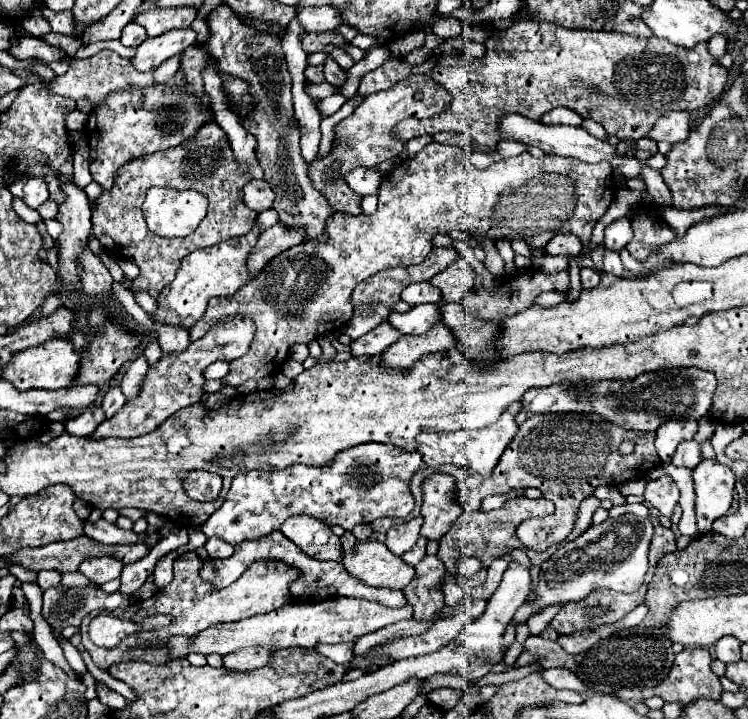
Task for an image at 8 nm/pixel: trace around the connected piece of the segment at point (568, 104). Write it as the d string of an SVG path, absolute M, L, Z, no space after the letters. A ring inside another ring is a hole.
M520 20L512 24L506 30L492 32L486 40L486 54L482 58L472 58L470 54L432 54L424 64L410 66L406 58L390 56L382 66L376 70L364 74L360 78L358 94L362 98L388 90L396 82L406 80L410 74L426 74L434 76L438 84L442 84L452 94L452 104L442 112L440 116L418 120L406 118L398 123L392 136L396 140L410 140L416 136L430 134L444 130L462 132L472 140L474 152L496 152L498 142L502 140L498 136L498 122L504 114L520 114L530 120L540 120L546 112L554 108L570 108L578 112L582 118L592 118L594 122L602 124L604 130L610 136L616 136L618 140L624 138L644 138L646 132L654 126L654 122L668 110L696 110L702 106L708 106L720 98L720 94L726 88L728 72L722 64L712 60L708 54L708 42L698 44L696 48L676 48L674 44L668 44L666 40L652 38L652 40L640 40L638 36L628 36L622 32L606 32L606 30L584 30L574 28L568 30L560 24L552 22L536 22L536 20Z

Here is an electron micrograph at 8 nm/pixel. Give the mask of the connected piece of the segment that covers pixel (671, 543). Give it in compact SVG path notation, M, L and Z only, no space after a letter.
M654 526L654 536L650 540L650 566L646 572L646 578L654 576L654 564L658 562L660 556L668 554L668 552L676 552L676 536L670 528L664 526Z

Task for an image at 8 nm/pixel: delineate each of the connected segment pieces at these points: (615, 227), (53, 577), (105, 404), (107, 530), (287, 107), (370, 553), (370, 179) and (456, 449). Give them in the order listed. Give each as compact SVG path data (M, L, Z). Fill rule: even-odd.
M624 216L624 218L618 218L614 220L612 224L606 226L606 240L604 240L604 246L608 250L622 250L628 242L632 240L632 226L630 226L630 220Z
M40 572L40 574L38 574L38 586L40 586L42 590L48 590L48 588L66 590L66 588L60 584L60 574L58 574L58 572Z
M116 386L116 388L112 388L112 390L104 396L104 400L102 400L102 410L104 410L106 416L112 418L124 404L126 404L126 398L124 398L124 394L120 392L120 388Z
M100 518L98 522L84 520L84 534L102 544L130 544L132 540L144 542L144 534L136 534L132 530L120 530L114 524Z
M220 4L210 14L208 26L208 48L216 56L220 72L240 78L248 84L248 92L252 96L252 112L248 116L240 116L240 122L256 138L256 156L264 168L264 180L276 194L272 208L278 212L278 220L286 228L302 228L306 234L304 240L324 242L326 218L332 216L332 208L326 204L324 196L312 188L312 182L306 176L308 164L300 154L300 132L292 128L292 82L280 40L276 40L276 36L264 36L244 26L226 4Z
M340 538L344 552L344 568L368 586L402 590L414 576L414 568L392 554L382 542L356 542L350 546L350 538Z
M356 168L346 176L346 184L360 196L378 194L382 174L376 168Z
M516 402L512 406L508 406L504 410L504 414L500 416L500 420L496 424L490 424L488 428L476 430L476 432L422 432L420 436L416 436L418 442L418 452L422 454L422 460L426 462L426 466L438 470L442 464L456 464L456 466L466 466L476 470L480 476L488 478L494 470L494 466L498 464L502 452L506 450L506 446L512 442L512 438L518 432L518 424L516 424L516 414L520 412L522 402Z

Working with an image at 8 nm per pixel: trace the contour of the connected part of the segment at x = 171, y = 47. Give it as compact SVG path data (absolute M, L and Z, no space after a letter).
M192 28L176 30L176 32L164 32L164 36L146 38L132 58L132 64L138 72L148 72L158 68L164 60L184 52L188 46L192 46L196 40L196 32Z

